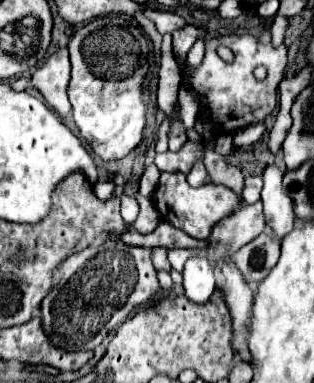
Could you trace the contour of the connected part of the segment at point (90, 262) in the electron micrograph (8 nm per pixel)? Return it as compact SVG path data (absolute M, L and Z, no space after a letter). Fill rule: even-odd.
M101 240L101 244L69 254L59 264L61 276L41 302L43 330L51 344L67 352L95 350L123 320L149 306L161 292L151 258L153 250L127 246L121 240Z

